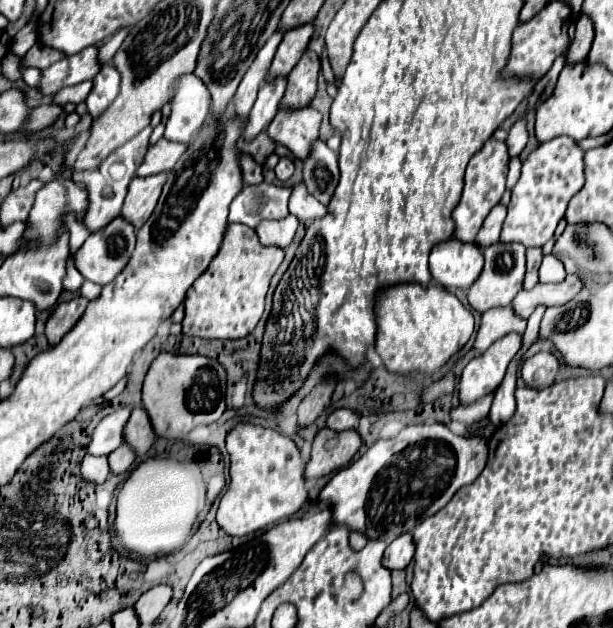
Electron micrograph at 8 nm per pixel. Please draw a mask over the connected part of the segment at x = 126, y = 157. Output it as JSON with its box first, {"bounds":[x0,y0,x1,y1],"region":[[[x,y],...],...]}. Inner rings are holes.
{"bounds":[72,127,152,233],"region":[[[152,127],[142,129],[142,133],[138,133],[134,139],[130,139],[128,143],[124,143],[122,147],[118,147],[116,151],[112,151],[96,169],[90,169],[90,171],[72,171],[74,181],[78,185],[86,187],[86,191],[90,195],[90,207],[86,207],[86,219],[82,221],[90,233],[100,231],[102,227],[106,227],[106,223],[110,223],[110,219],[116,219],[120,215],[122,201],[124,201],[126,191],[128,191],[128,183],[132,181],[134,171],[138,169],[138,165],[142,163],[146,151],[148,151],[150,133],[152,133]]]}

